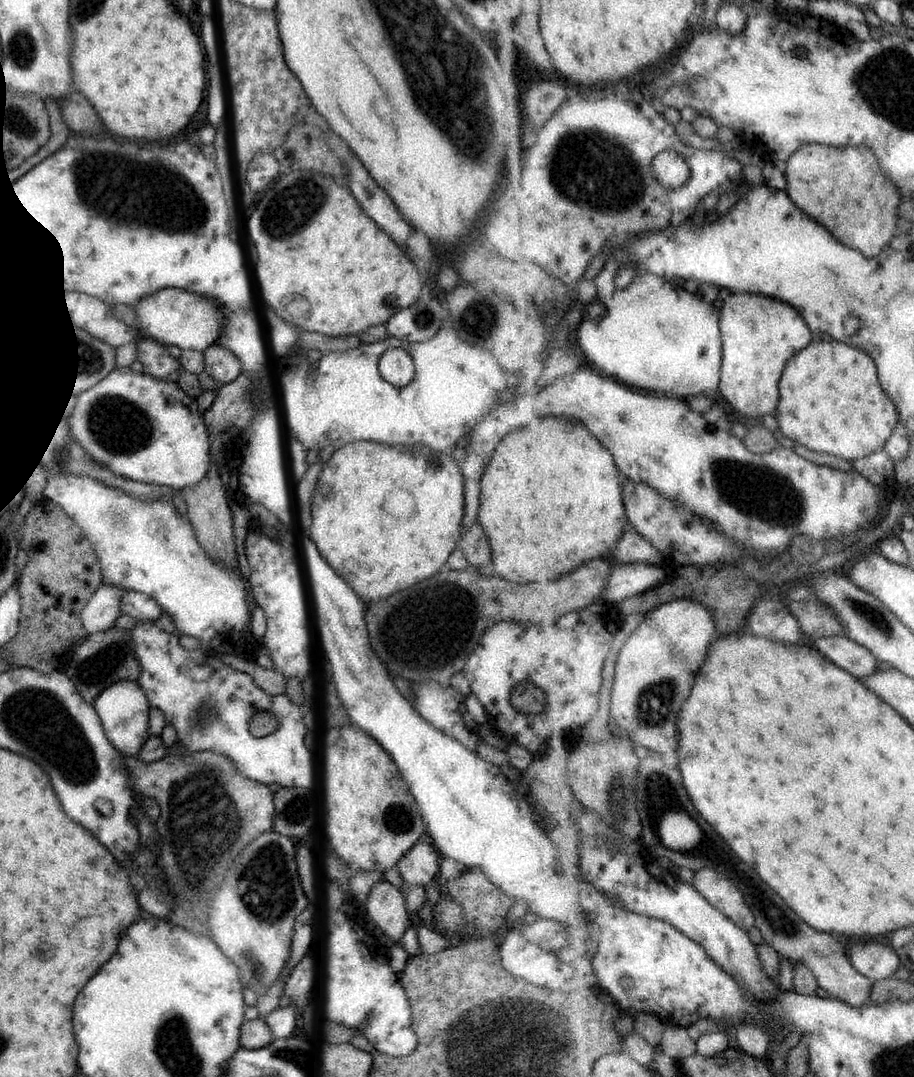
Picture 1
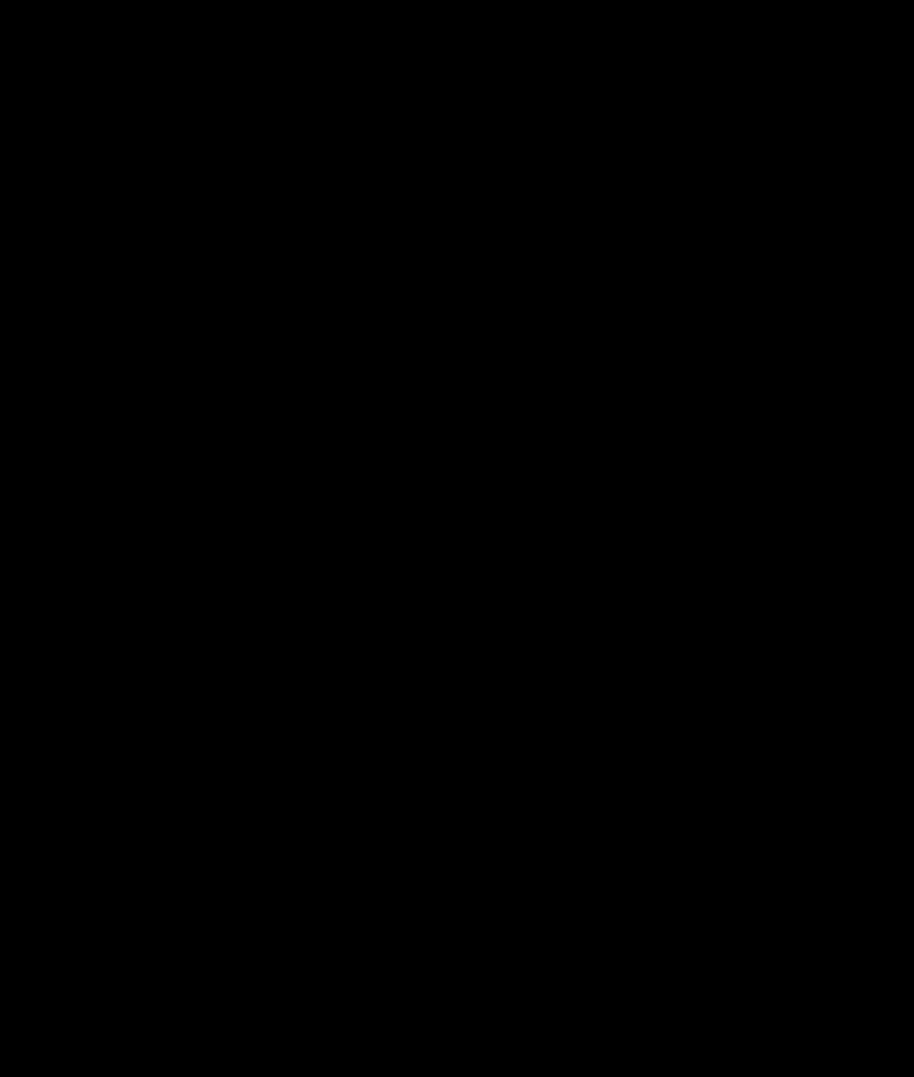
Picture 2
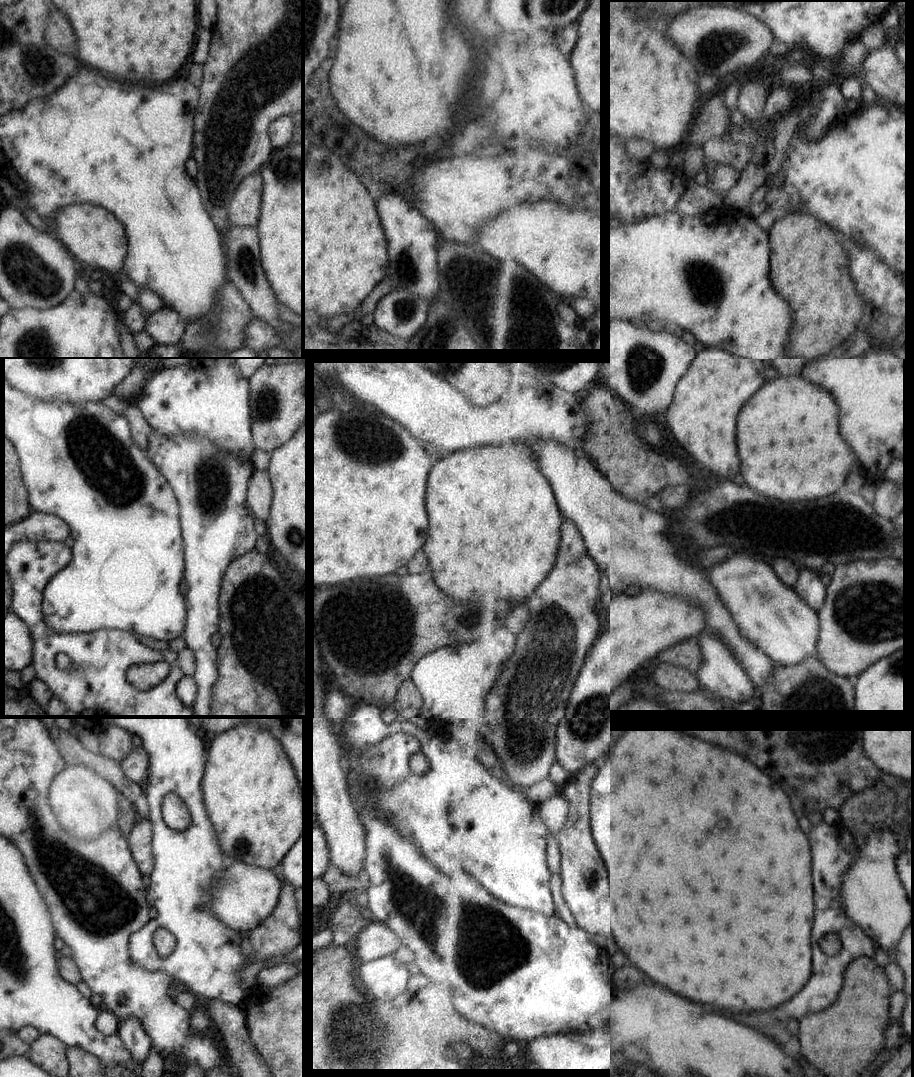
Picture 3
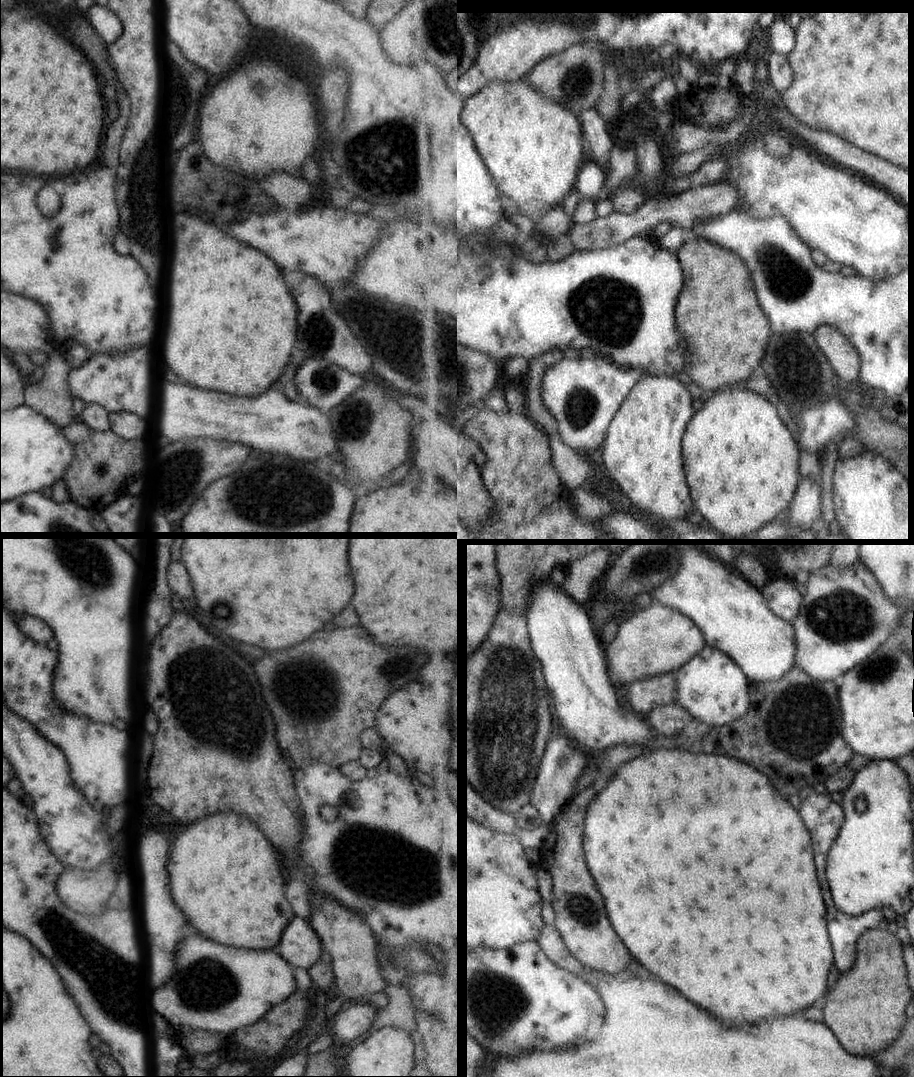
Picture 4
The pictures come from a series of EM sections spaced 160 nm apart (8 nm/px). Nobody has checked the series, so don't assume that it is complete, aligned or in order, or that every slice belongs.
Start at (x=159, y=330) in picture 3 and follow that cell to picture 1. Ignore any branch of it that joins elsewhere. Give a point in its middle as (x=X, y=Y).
(x=220, y=364)

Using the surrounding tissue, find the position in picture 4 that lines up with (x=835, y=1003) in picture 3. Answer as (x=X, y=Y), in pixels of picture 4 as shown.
(x=861, y=986)

